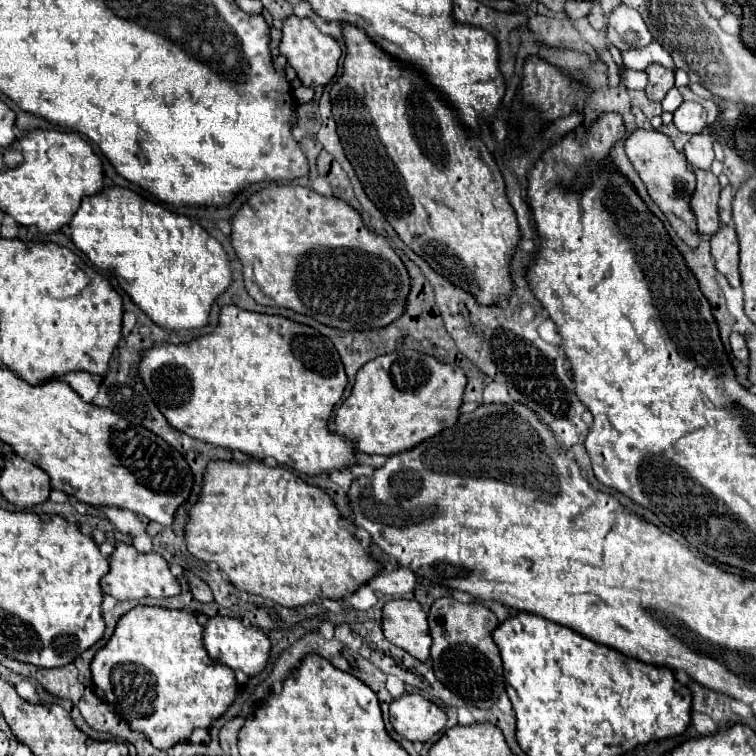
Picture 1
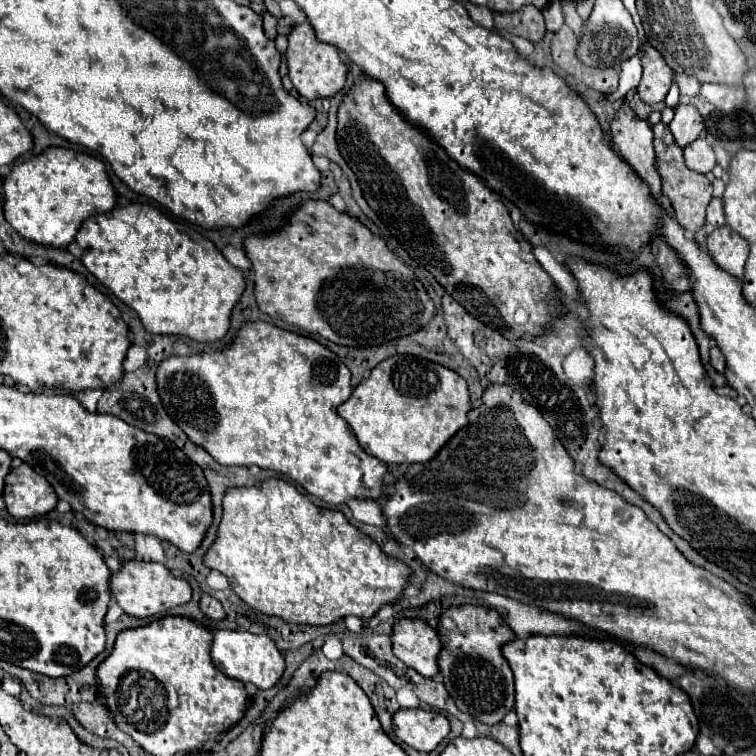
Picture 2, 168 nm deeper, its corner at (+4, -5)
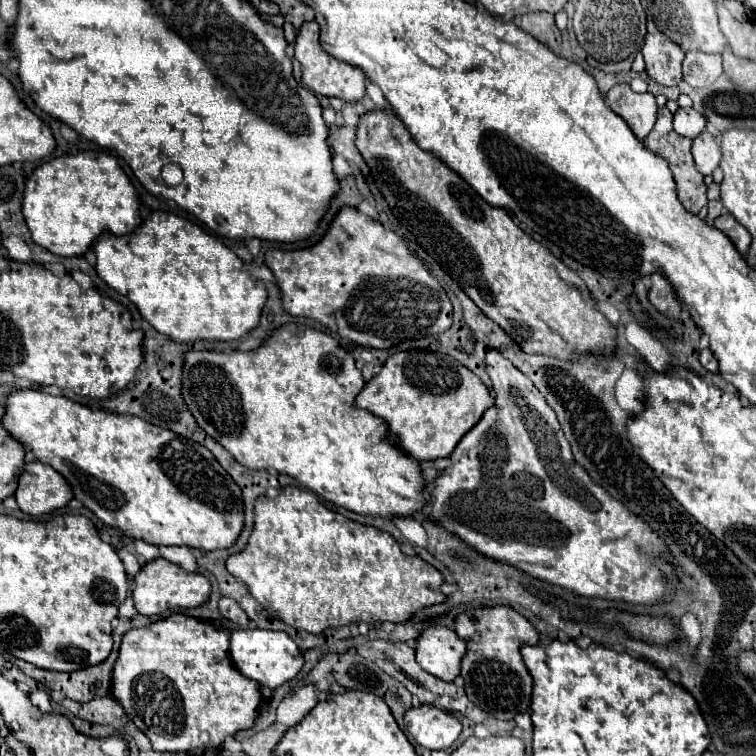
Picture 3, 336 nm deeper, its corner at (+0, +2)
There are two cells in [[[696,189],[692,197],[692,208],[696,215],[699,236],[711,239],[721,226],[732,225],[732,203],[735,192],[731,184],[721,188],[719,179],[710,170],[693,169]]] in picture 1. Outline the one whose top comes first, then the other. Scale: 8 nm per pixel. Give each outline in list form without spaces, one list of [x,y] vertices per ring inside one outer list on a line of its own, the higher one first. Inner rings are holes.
[[[693,169],[696,175],[696,189],[692,197],[692,208],[696,215],[699,236],[711,239],[724,224],[718,214],[721,186],[719,179],[710,170]]]
[[[731,184],[721,188],[719,194],[718,214],[720,221],[725,226],[732,225],[732,203],[735,197],[735,192]]]

